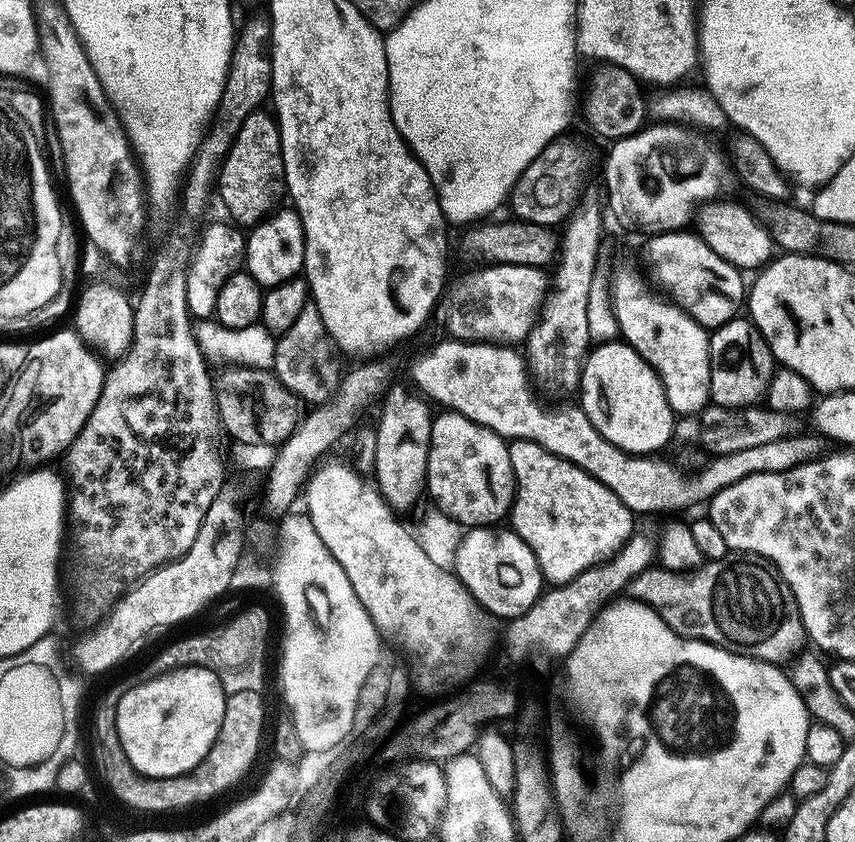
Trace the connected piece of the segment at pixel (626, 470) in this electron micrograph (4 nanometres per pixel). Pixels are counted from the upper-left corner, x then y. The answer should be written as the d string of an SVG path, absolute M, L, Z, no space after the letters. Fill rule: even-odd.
M444 338L441 344L436 344L432 349L429 350L425 356L420 357L412 366L412 380L417 384L415 387L419 389L421 393L429 401L435 402L437 400L441 405L439 406L444 410L451 410L462 414L466 418L470 418L474 422L478 422L483 428L488 428L492 432L497 432L499 436L504 437L505 441L511 442L514 440L532 440L535 444L542 445L545 450L550 454L554 454L558 458L562 458L566 462L570 462L574 466L578 466L586 474L590 474L590 478L594 478L598 482L602 482L602 486L609 488L611 492L617 496L617 498L626 505L626 507L633 514L640 514L640 512L672 512L668 514L680 514L683 508L692 508L695 504L703 505L705 502L711 500L714 494L718 494L722 490L726 490L726 486L734 486L734 482L742 482L742 478L746 478L750 474L778 474L779 472L785 472L786 470L794 470L798 466L810 463L811 460L818 460L825 455L826 447L825 441L821 439L819 435L811 434L812 436L796 436L797 434L789 434L778 438L778 442L766 442L766 446L753 446L751 450L734 450L734 454L726 454L725 456L717 456L709 459L708 464L700 472L693 472L691 474L685 474L681 469L677 468L675 463L669 462L668 464L664 460L656 460L660 458L653 458L648 454L633 454L630 452L623 452L618 446L614 446L606 438L602 438L602 434L598 434L598 430L590 422L590 418L586 418L583 408L579 406L573 406L573 408L562 408L558 412L546 412L535 400L530 385L530 373L526 367L526 360L523 355L520 356L515 347L512 346L501 346L498 344L482 344L479 342L469 342L466 340L454 340L451 338Z

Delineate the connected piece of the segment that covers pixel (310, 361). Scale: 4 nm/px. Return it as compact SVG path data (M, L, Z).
M309 303L302 306L302 314L294 321L294 326L286 330L276 340L276 353L271 371L301 401L315 406L323 404L340 385L342 367L338 349L328 337L326 326L322 322L322 314L318 314L318 306Z

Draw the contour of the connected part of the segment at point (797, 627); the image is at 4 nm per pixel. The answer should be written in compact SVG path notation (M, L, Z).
M725 558L701 563L691 572L667 572L659 566L648 567L632 580L631 599L640 600L650 606L679 636L687 640L704 640L717 644L727 652L738 652L754 660L765 660L767 664L783 665L805 651L806 633L796 599L780 579L780 572L760 558Z

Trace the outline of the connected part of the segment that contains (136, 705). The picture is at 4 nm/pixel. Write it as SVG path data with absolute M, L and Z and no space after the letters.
M176 668L155 676L153 680L142 682L123 694L117 706L116 736L122 742L126 758L143 776L154 778L181 776L194 770L194 766L206 758L214 738L218 738L225 699L226 693L218 678L205 668Z

